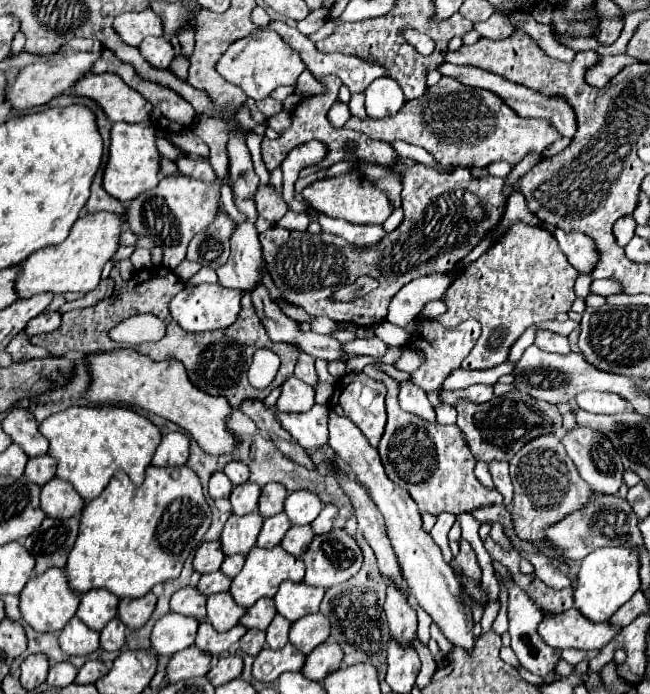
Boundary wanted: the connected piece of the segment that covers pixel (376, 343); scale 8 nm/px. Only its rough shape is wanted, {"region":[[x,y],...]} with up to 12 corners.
{"region":[[379,337],[345,343],[353,355],[383,357],[389,347]]}

